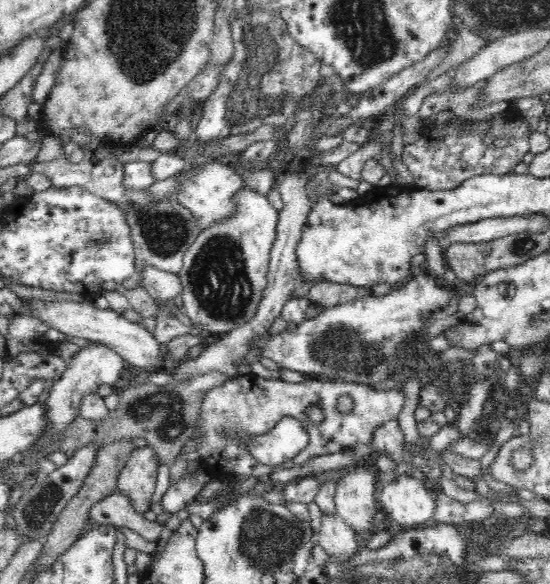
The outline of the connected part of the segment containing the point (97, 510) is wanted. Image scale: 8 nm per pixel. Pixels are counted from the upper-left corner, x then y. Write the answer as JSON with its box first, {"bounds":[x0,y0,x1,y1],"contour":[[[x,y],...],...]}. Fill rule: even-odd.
{"bounds":[90,492,162,542],"contour":[[[119,492],[112,493],[100,503],[94,504],[90,510],[90,518],[98,525],[125,526],[145,540],[157,542],[162,533],[161,525],[156,520],[145,519],[144,515],[135,512],[129,499]]]}

